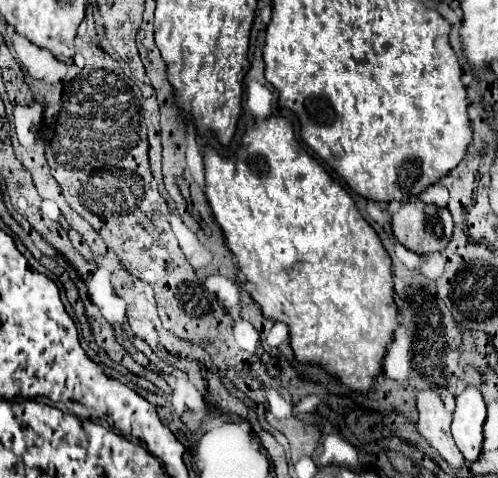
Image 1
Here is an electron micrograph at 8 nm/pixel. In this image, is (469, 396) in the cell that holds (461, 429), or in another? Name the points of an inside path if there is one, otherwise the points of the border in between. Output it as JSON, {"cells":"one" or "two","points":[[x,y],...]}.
{"cells":"one","points":[[468,413]]}

